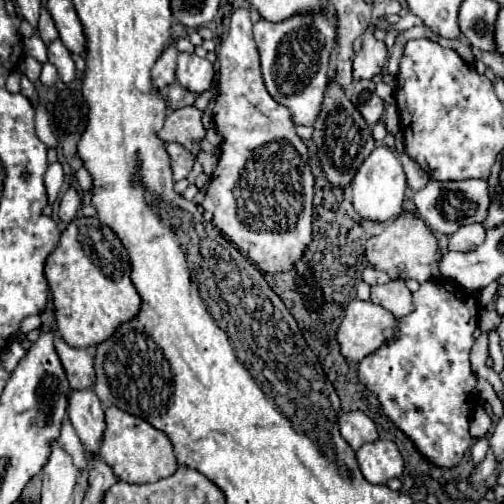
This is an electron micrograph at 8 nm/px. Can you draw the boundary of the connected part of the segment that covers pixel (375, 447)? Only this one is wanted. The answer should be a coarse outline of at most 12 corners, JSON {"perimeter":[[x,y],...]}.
{"perimeter":[[385,439],[357,451],[363,477],[373,485],[403,473],[397,445]]}

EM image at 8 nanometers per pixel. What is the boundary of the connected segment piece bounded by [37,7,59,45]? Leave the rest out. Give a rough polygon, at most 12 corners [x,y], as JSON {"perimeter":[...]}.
{"perimeter":[[41,9],[37,23],[39,37],[45,45],[59,37],[47,9]]}

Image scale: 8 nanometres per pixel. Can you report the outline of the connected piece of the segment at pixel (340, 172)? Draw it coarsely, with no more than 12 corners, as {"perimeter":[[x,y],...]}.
{"perimeter":[[335,81],[313,141],[343,189],[375,147],[371,127]]}

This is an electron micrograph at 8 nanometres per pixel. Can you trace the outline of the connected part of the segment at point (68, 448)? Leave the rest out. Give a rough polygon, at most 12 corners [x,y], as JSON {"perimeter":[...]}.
{"perimeter":[[69,421],[63,423],[59,445],[79,471],[87,469],[83,445]]}

